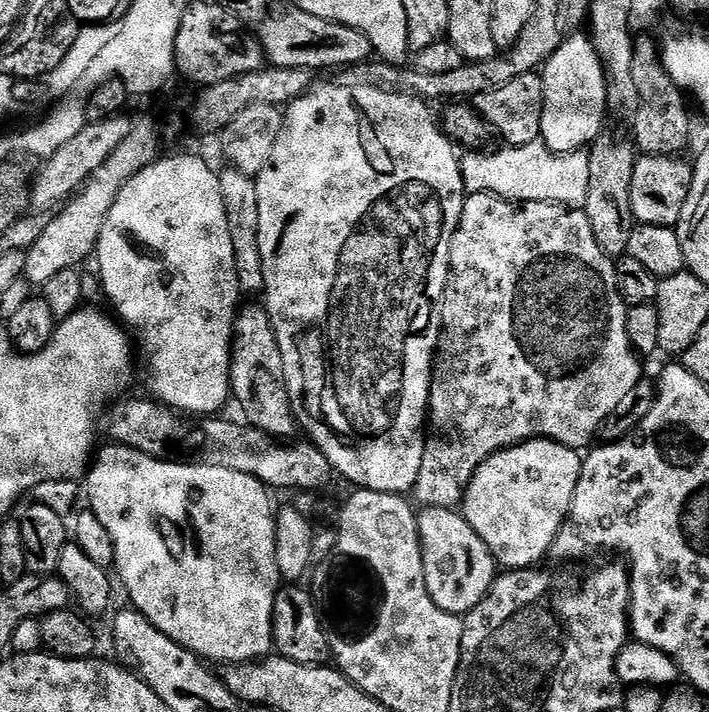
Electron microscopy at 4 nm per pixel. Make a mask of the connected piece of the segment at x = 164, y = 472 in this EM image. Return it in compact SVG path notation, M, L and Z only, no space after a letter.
M127 446L101 447L90 471L86 483L92 487L91 512L96 515L98 522L110 530L110 538L114 538L116 550L115 571L120 571L120 580L128 591L131 607L140 612L162 634L178 642L186 650L190 650L205 662L217 660L223 666L250 664L260 662L273 651L272 619L274 618L274 602L276 594L282 587L278 558L276 557L276 522L277 509L272 509L269 489L250 474L238 474L238 470L221 470L215 466L194 466L181 464L171 458L159 460L153 456L142 454Z

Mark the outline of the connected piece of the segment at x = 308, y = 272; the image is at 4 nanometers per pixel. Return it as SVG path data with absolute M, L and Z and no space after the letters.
M313 83L304 95L287 105L284 129L278 142L274 142L272 163L255 177L258 190L258 250L262 250L264 271L262 296L282 350L292 407L298 413L299 427L303 431L305 428L307 439L322 450L322 454L326 454L335 475L345 476L357 489L408 494L415 489L416 479L422 470L432 370L436 347L440 344L444 295L450 275L450 242L462 218L462 206L466 199L461 157L456 156L457 145L444 135L437 117L435 120L428 108L431 107L419 96L391 92L378 86Z

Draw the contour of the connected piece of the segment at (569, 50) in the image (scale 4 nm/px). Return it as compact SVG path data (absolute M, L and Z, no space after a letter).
M587 35L571 36L549 58L542 69L544 78L544 113L540 135L553 150L587 149L605 131L608 94L604 67Z

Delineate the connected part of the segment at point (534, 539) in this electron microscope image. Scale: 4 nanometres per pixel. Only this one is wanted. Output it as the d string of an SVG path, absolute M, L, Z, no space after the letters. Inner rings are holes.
M541 438L523 440L512 448L495 452L472 475L472 481L464 492L462 515L474 534L478 534L482 542L486 542L490 554L501 569L528 570L539 565L536 563L551 553L552 543L572 509L583 465L581 453L577 449Z

